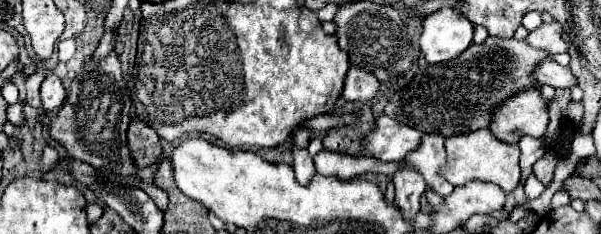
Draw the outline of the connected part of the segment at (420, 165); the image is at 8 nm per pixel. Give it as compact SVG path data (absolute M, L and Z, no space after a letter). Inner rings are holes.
M424 134L424 142L420 142L416 152L412 150L412 154L406 156L406 164L416 168L424 176L426 184L432 186L442 198L454 190L454 186L438 174L440 166L446 164L442 134Z

